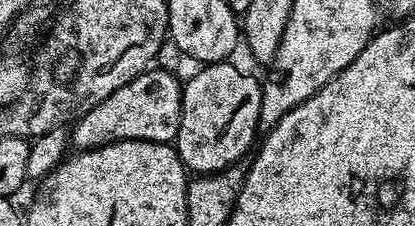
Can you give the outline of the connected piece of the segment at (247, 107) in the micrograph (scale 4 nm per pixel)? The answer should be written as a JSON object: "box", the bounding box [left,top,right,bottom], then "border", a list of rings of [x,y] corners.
{"box":[176,62,262,174],"border":[[[234,62],[207,64],[197,70],[199,72],[190,81],[182,84],[182,109],[176,141],[178,157],[187,173],[222,174],[227,168],[235,167],[246,151],[251,151],[259,135],[262,86],[259,77],[241,72]]]}

